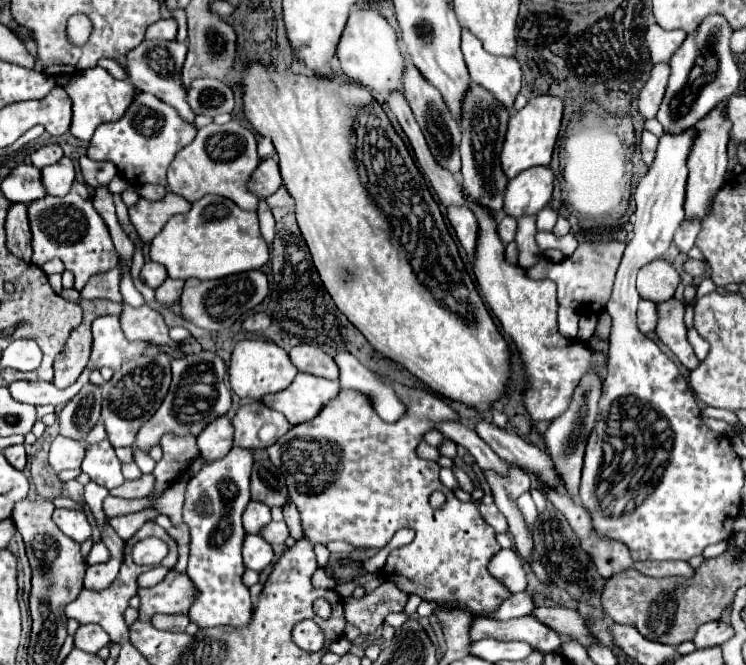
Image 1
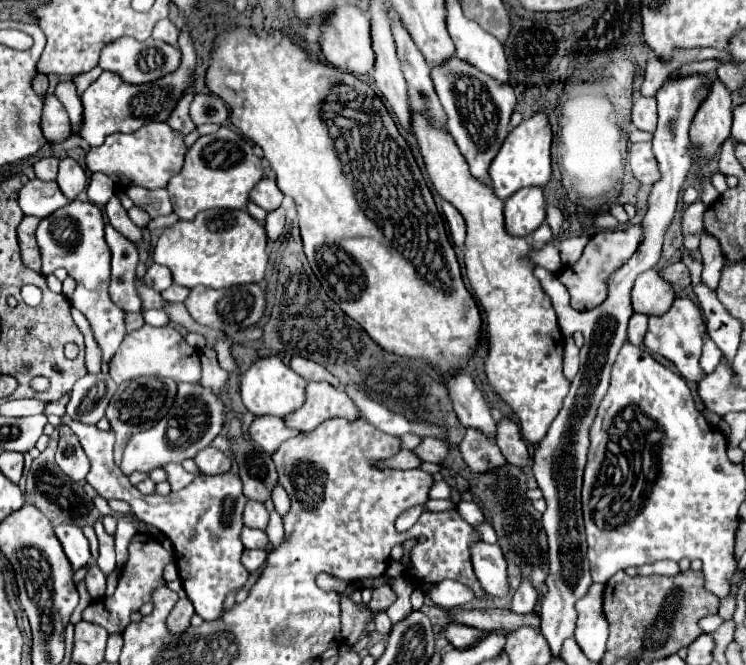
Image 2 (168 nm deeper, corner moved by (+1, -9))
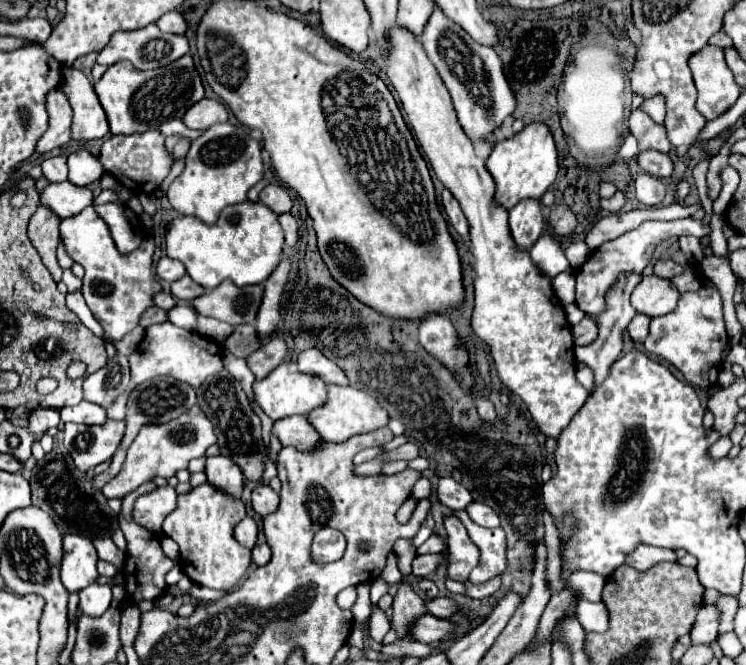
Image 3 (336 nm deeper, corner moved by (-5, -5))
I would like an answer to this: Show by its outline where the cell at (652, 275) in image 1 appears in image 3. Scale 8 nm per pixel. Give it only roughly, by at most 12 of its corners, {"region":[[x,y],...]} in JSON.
{"region":[[643,276],[631,294],[633,308],[649,318],[673,312],[677,288]]}

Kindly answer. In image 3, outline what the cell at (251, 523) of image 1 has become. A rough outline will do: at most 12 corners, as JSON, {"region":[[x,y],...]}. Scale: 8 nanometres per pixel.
{"region":[[267,484],[253,490],[253,510],[259,516],[275,512],[279,494]]}

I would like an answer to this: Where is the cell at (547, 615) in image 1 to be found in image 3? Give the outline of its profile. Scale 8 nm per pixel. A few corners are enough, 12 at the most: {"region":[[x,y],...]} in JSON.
{"region":[[451,598],[425,600],[425,610],[437,618],[451,618],[457,604]]}

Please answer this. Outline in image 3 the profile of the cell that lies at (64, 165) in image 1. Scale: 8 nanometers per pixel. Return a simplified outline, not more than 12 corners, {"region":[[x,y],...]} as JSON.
{"region":[[87,150],[69,156],[69,182],[77,186],[99,180],[105,172]]}

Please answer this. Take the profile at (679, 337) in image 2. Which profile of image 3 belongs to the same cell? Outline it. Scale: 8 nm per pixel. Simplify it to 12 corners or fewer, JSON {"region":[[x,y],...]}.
{"region":[[713,282],[651,320],[645,350],[691,386],[717,384],[729,346]]}

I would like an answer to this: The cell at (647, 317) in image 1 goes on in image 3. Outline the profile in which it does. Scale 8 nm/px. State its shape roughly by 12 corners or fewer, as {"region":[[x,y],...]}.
{"region":[[635,314],[627,326],[635,342],[643,342],[649,334],[649,322],[645,314]]}

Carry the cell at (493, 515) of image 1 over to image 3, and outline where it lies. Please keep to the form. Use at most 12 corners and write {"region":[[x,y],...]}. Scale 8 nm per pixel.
{"region":[[439,478],[437,498],[451,510],[465,510],[473,500],[453,478]]}

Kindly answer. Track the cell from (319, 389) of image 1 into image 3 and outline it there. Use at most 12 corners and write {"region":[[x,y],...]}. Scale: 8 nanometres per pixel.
{"region":[[351,386],[309,414],[323,440],[387,426],[387,410]]}

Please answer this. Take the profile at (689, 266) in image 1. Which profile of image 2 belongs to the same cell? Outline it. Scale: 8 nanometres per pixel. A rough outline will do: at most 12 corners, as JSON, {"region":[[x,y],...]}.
{"region":[[683,262],[661,270],[661,276],[677,288],[691,284]]}

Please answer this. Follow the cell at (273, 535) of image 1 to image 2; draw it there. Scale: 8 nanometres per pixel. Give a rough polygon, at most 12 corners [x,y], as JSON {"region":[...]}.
{"region":[[243,528],[245,548],[267,550],[269,538],[263,530]]}

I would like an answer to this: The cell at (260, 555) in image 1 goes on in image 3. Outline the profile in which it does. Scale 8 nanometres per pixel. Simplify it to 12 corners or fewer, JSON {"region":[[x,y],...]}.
{"region":[[267,544],[255,546],[253,562],[265,566],[271,560],[271,548]]}

